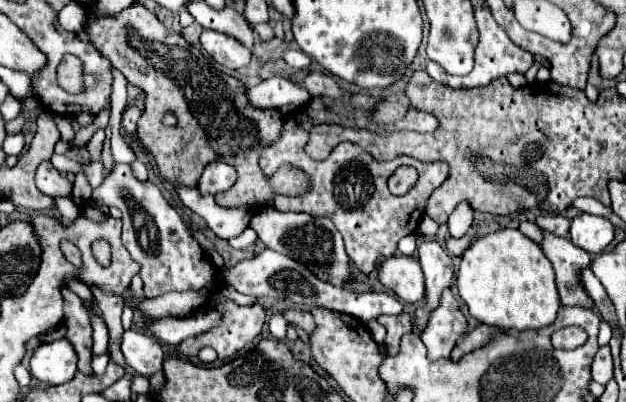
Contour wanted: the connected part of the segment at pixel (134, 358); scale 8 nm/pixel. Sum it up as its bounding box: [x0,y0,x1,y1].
[121,318,163,376]

